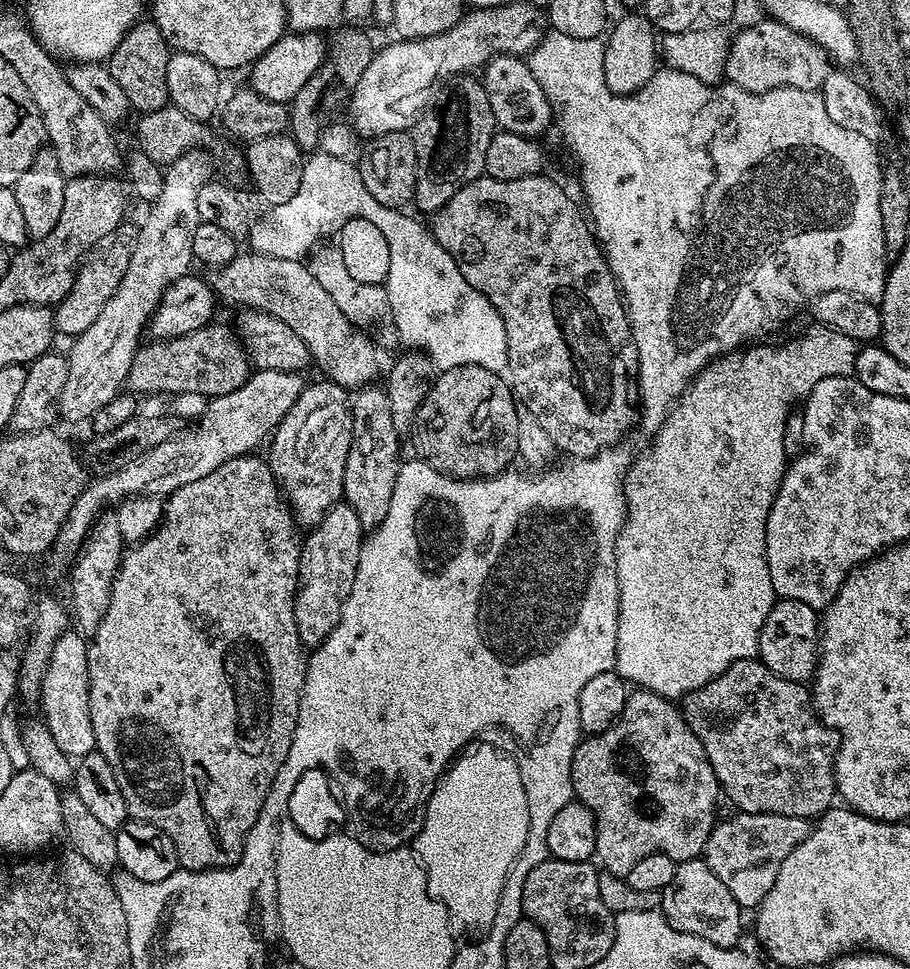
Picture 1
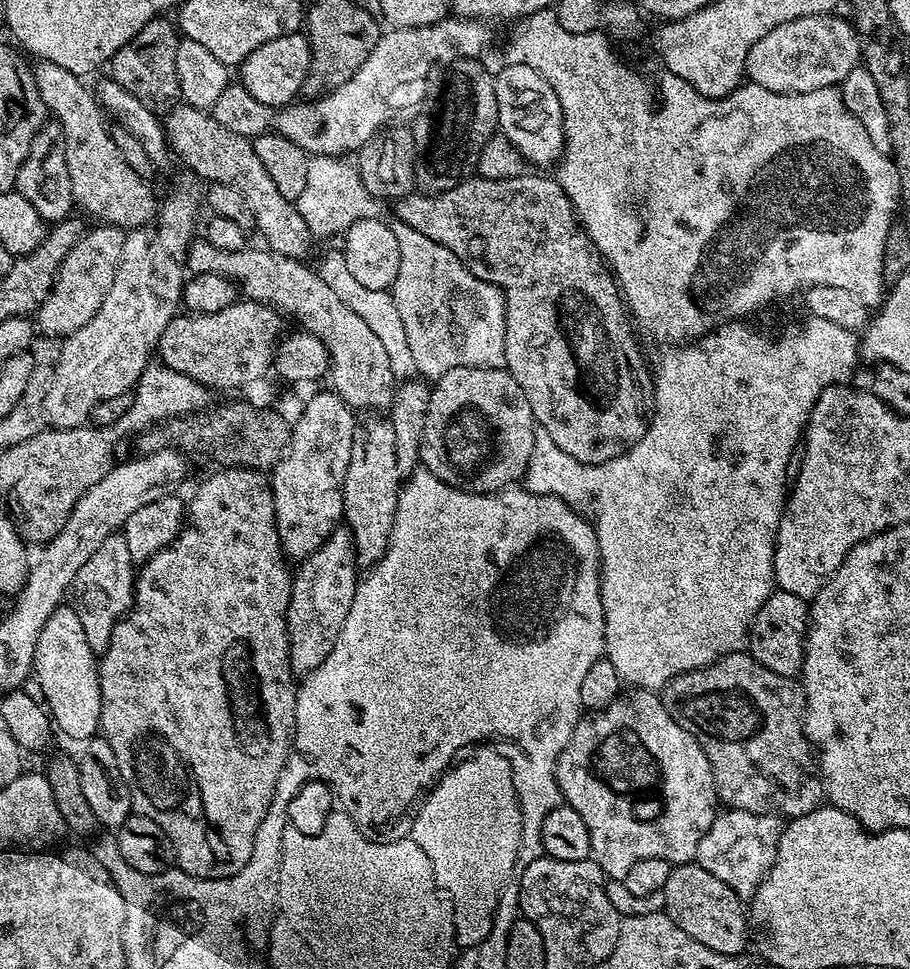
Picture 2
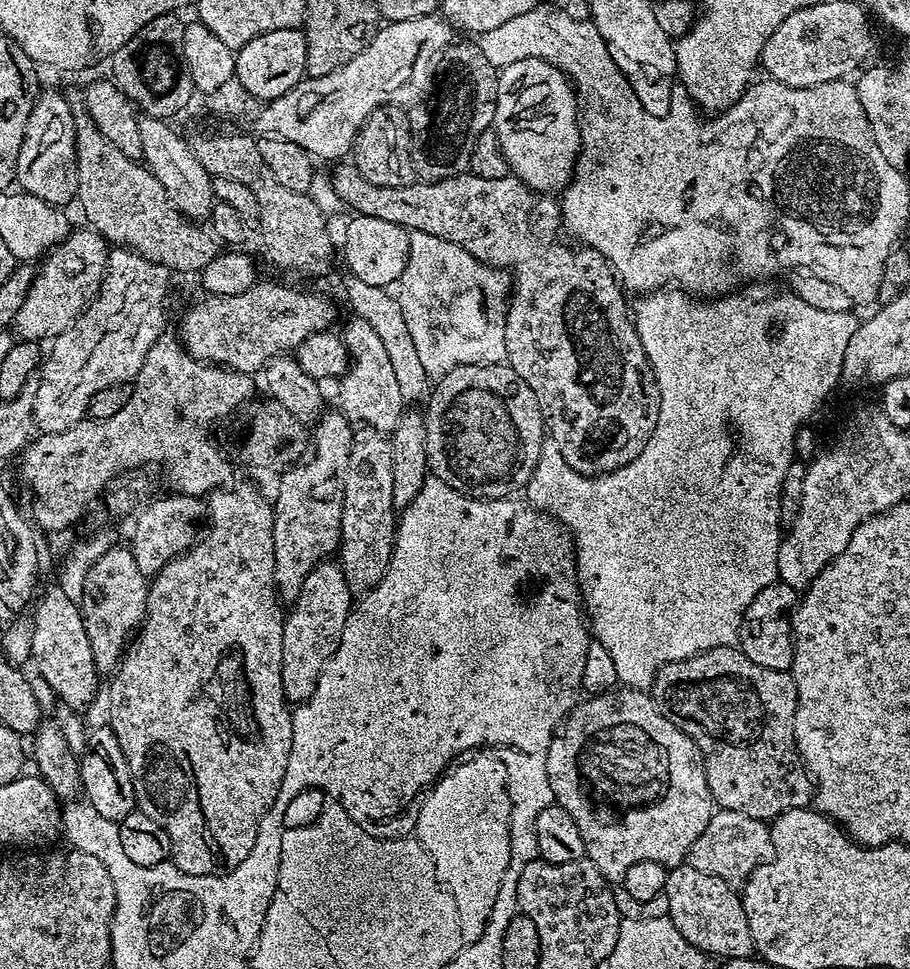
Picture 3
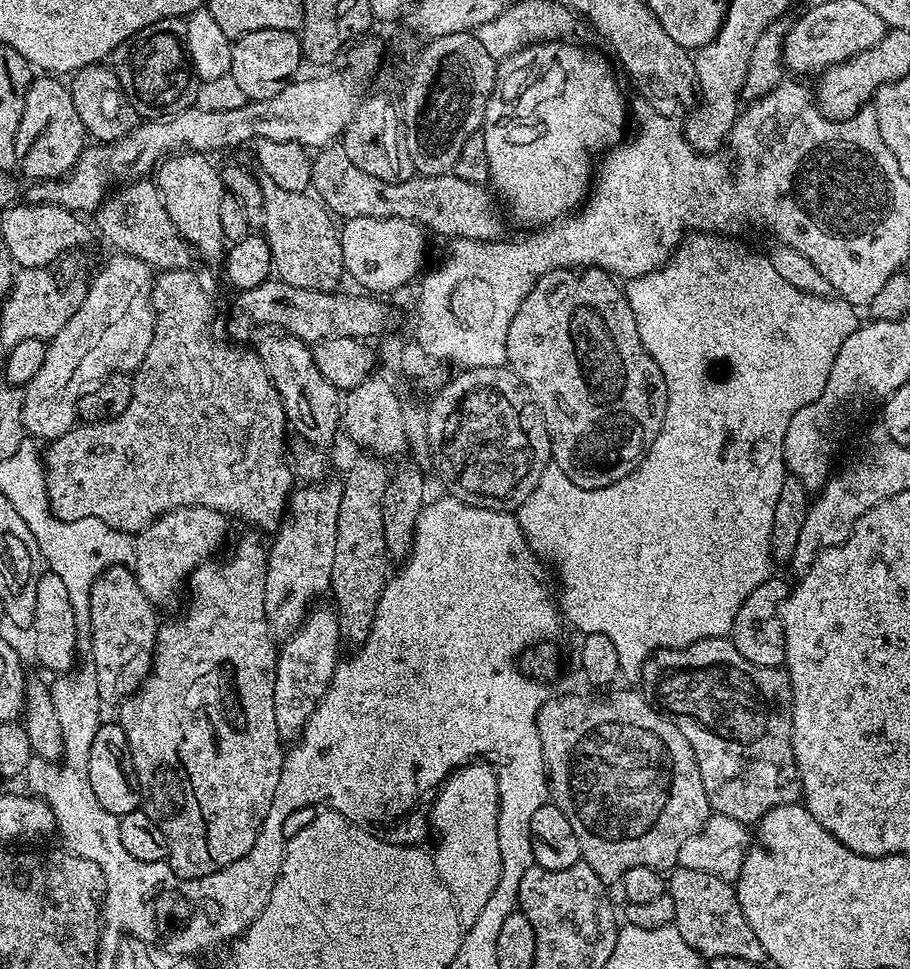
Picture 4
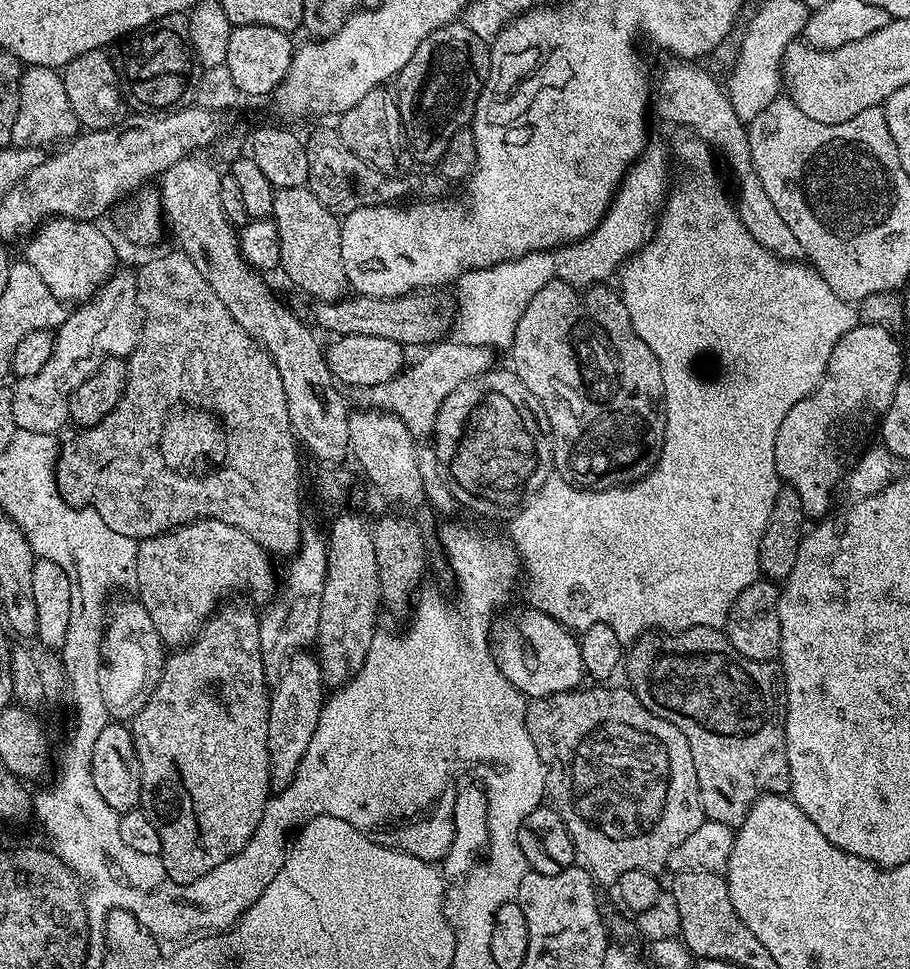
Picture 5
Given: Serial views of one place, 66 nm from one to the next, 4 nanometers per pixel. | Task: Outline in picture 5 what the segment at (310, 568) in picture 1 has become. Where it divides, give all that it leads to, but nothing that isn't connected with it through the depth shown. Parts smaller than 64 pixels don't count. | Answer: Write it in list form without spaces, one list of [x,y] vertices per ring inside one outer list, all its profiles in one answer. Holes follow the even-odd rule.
[[[315,655],[293,656],[275,681],[268,697],[268,753],[270,754],[271,787],[279,790],[290,786],[296,776],[302,754],[318,730],[318,718],[324,709],[326,685]]]

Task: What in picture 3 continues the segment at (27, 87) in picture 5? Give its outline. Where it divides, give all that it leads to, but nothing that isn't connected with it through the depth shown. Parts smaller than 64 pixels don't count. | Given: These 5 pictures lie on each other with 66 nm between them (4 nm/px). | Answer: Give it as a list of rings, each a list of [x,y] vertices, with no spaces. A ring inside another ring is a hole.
[[[41,91],[30,110],[22,150],[18,150],[15,183],[23,191],[42,198],[42,202],[68,206],[77,199],[76,177],[76,115],[74,108],[58,92]]]

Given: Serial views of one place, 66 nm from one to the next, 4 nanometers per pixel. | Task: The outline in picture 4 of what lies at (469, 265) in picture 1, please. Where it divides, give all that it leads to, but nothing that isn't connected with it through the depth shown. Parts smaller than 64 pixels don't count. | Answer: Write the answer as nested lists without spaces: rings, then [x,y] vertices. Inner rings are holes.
[[[340,142],[315,153],[312,188],[332,216],[344,220],[402,218],[425,226],[430,232],[432,230],[447,238],[462,240],[491,242],[501,235],[497,197],[485,185],[466,182],[466,178],[458,178],[454,174],[413,174],[406,182],[382,182],[382,178],[374,178],[374,174],[366,174],[366,170],[358,170],[358,166],[346,158],[346,150]],[[555,268],[536,279],[534,290],[526,294],[522,306],[518,306],[518,314],[514,314],[514,322],[510,322],[510,330],[506,334],[506,358],[507,367],[511,368],[518,378],[522,378],[525,386],[532,391],[536,402],[540,406],[540,412],[544,415],[548,437],[552,443],[552,460],[574,482],[583,488],[601,488],[610,486],[626,474],[630,474],[640,464],[640,459],[650,450],[654,438],[660,433],[660,427],[664,421],[666,410],[666,382],[662,370],[658,370],[658,362],[642,346],[642,338],[638,334],[638,326],[634,322],[634,310],[630,310],[630,302],[624,296],[624,288],[618,283],[613,273],[603,268]]]

